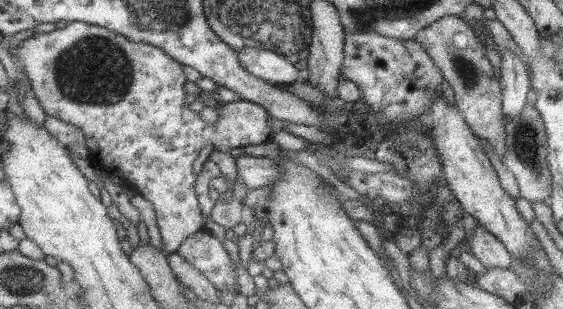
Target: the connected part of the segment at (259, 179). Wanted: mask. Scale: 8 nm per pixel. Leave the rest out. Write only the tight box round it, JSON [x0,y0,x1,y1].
[234,156,282,190]

